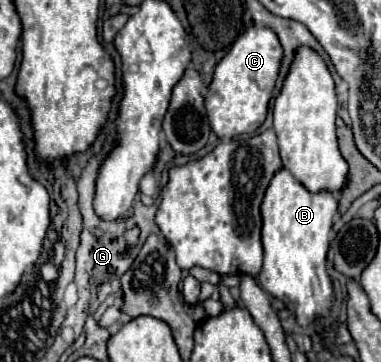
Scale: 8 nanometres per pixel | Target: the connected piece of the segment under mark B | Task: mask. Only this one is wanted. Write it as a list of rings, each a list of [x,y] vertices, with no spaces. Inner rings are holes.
[[[281,169],[271,179],[263,197],[263,269],[259,273],[259,285],[271,297],[285,301],[285,307],[297,315],[299,325],[309,325],[315,317],[327,317],[333,305],[333,279],[327,273],[325,259],[329,249],[329,233],[333,227],[333,215],[337,211],[337,199],[329,191],[307,191],[287,169]]]

